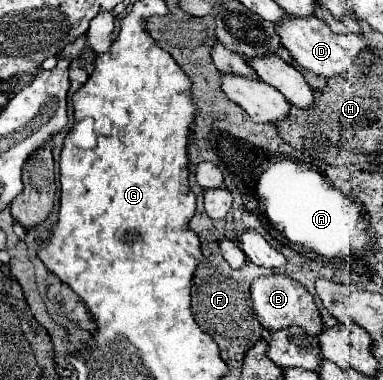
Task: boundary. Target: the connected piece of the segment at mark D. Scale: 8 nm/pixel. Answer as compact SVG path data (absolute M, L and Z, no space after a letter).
M286 16L286 20L276 24L276 32L282 38L282 46L290 50L290 54L302 68L306 68L318 76L324 76L324 78L340 76L352 64L354 56L364 48L362 38L358 38L354 34L334 34L328 28L328 24L318 20L316 16L310 16L310 18Z

